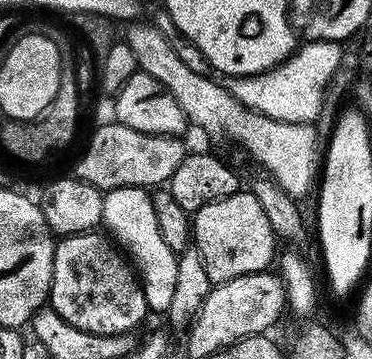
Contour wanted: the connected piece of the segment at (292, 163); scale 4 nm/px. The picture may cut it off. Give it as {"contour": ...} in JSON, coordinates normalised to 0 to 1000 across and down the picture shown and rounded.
{"contour":[[[355,64],[328,103],[331,123],[360,142],[360,164],[374,201],[401,203],[406,214],[449,248],[468,276],[478,276],[478,298],[505,323],[508,340],[559,337],[559,359],[570,370],[594,370],[616,382],[634,404],[648,404],[694,457],[707,479],[763,524],[785,552],[812,554],[828,535],[841,535],[855,504],[855,479],[866,465],[866,404],[855,390],[849,351],[815,337],[750,337],[726,331],[629,276],[618,253],[591,228],[570,226],[567,212],[546,214],[511,198],[478,153],[468,153],[468,131],[446,120],[446,97],[425,86],[406,64],[366,70]]]}

